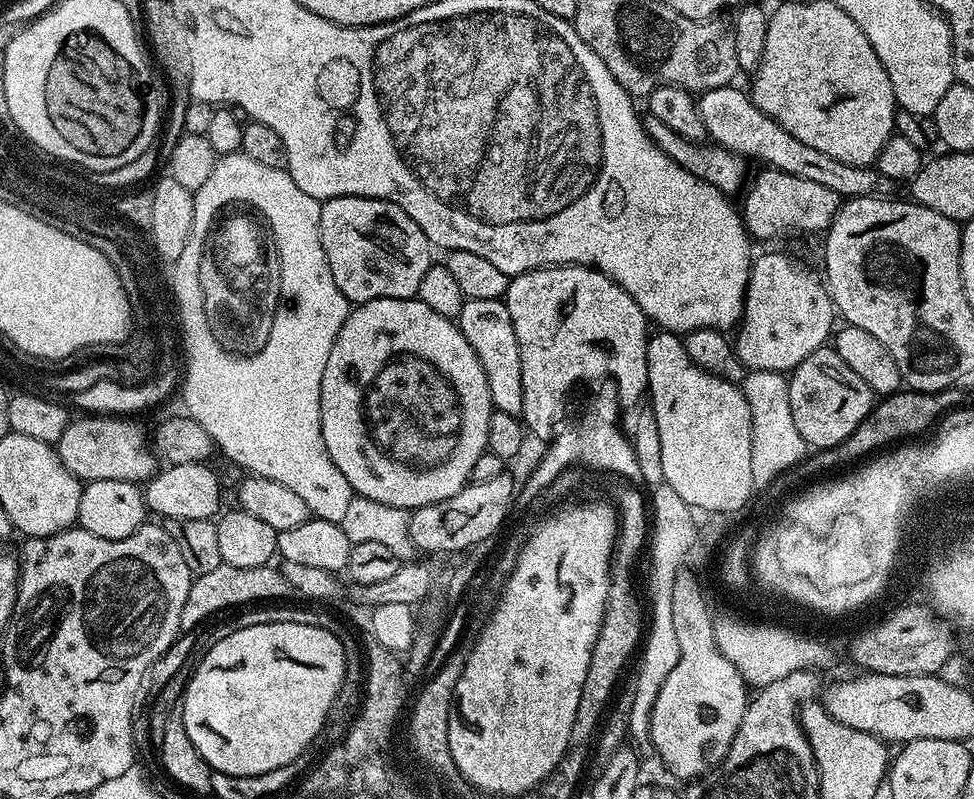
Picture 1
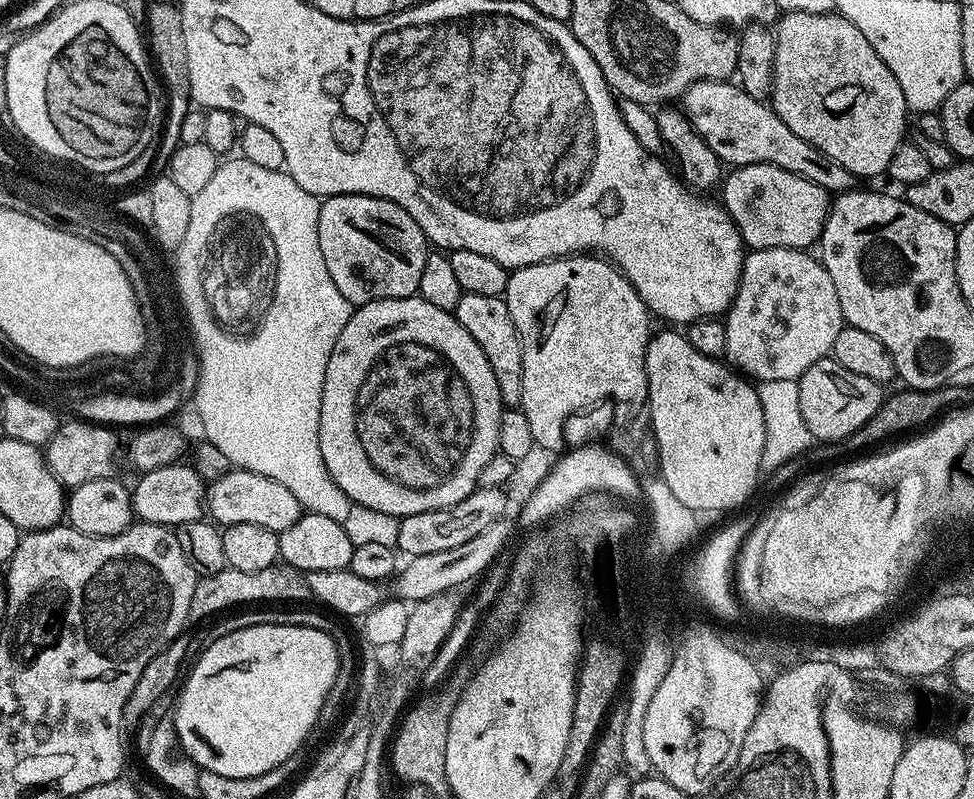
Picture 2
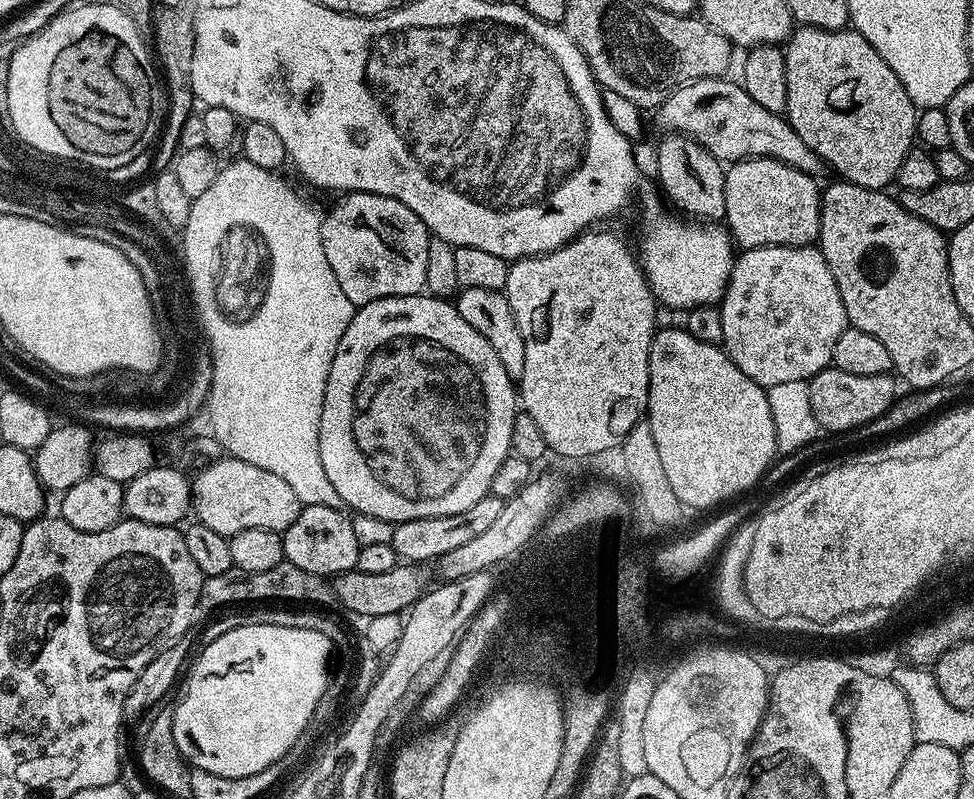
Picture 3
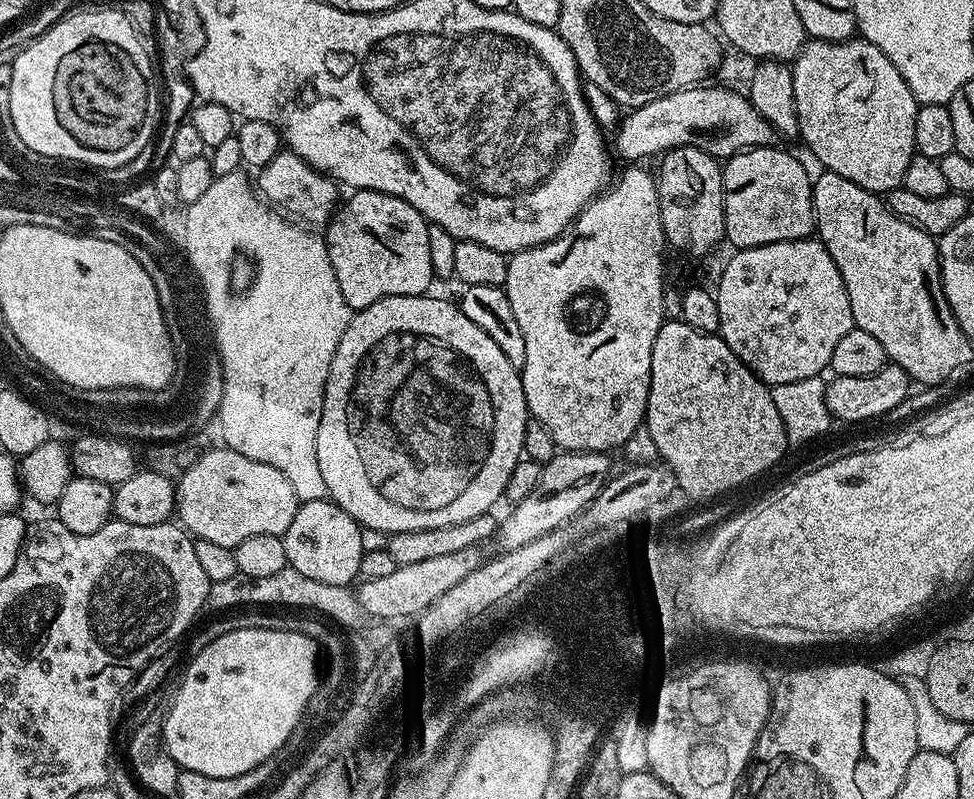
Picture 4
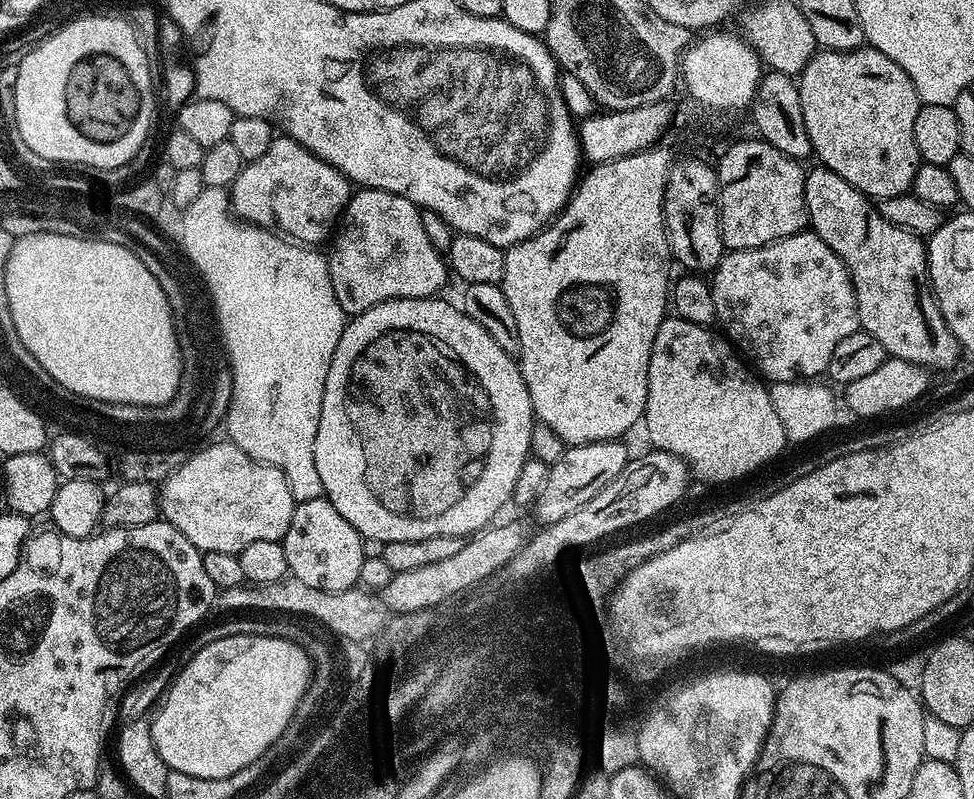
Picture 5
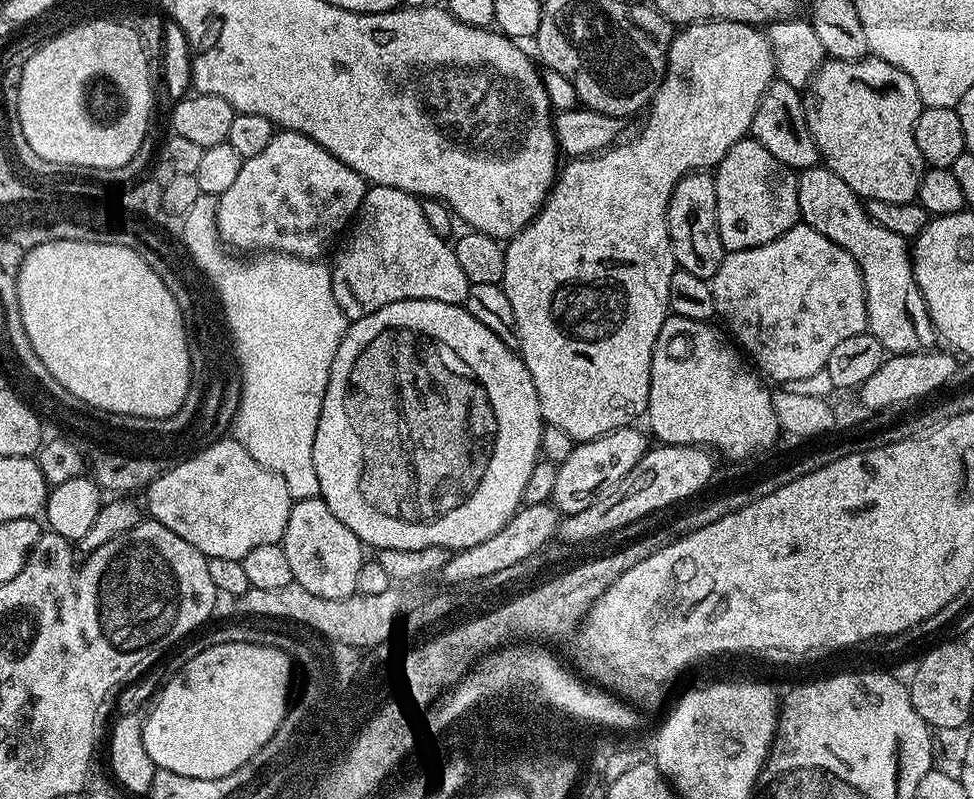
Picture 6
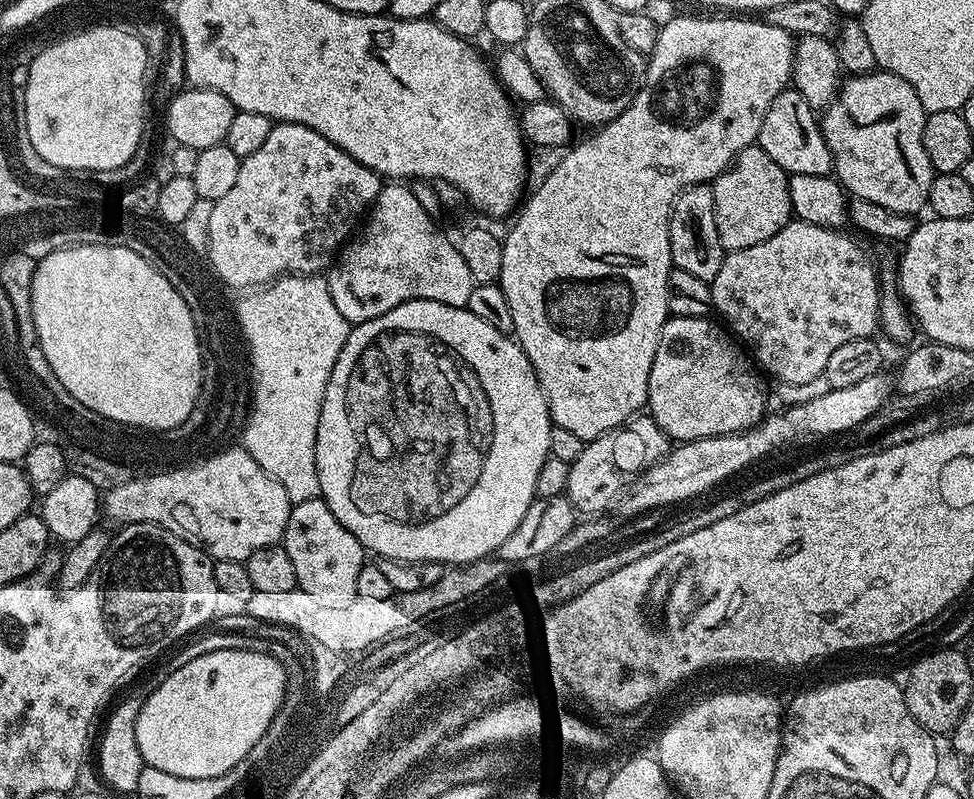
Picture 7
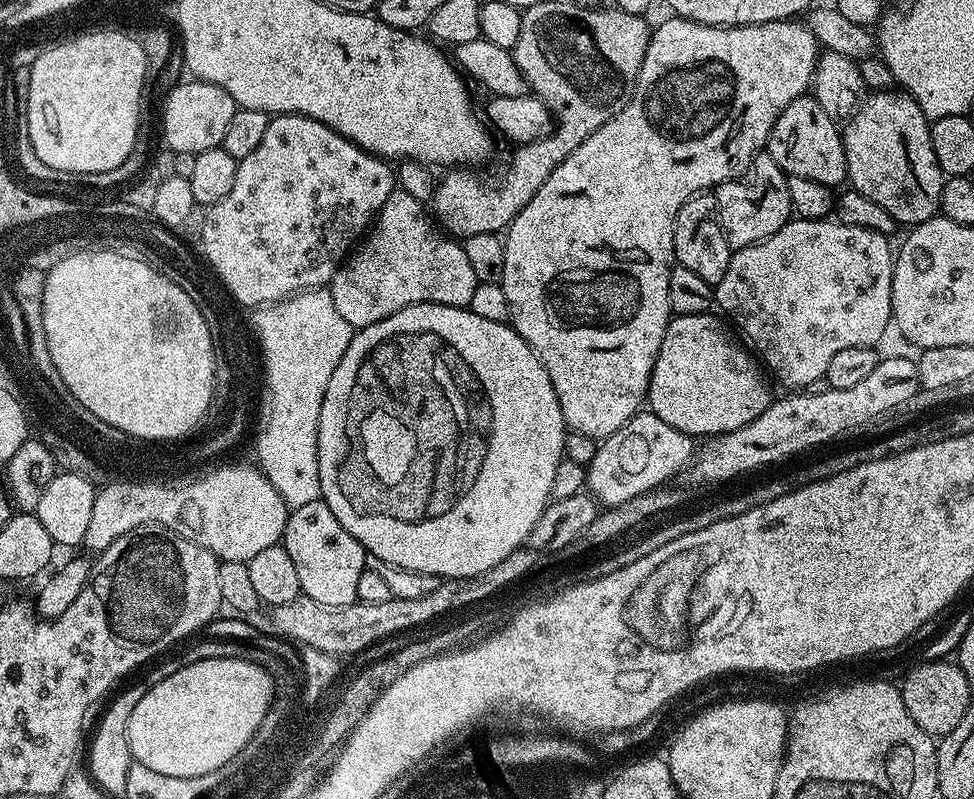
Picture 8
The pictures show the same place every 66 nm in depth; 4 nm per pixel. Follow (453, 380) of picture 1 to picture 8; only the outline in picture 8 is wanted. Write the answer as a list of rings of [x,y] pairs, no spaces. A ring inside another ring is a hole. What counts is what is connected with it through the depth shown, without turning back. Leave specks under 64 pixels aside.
[[[411,304],[390,314],[390,318],[382,318],[382,322],[353,331],[350,346],[346,346],[346,354],[342,354],[342,362],[338,362],[334,374],[330,374],[318,418],[320,499],[330,506],[334,518],[350,530],[368,556],[394,562],[399,568],[434,574],[444,580],[480,576],[498,566],[498,562],[505,560],[511,552],[528,544],[528,535],[552,500],[554,470],[558,470],[558,462],[565,459],[565,435],[562,406],[558,406],[558,394],[554,394],[550,374],[546,374],[546,366],[542,366],[536,351],[516,333],[511,323],[478,318],[469,307]]]

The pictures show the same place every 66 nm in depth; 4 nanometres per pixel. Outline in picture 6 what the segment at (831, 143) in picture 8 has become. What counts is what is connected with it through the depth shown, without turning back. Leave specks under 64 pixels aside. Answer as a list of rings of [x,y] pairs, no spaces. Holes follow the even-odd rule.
[[[779,78],[773,79],[770,87],[762,94],[758,110],[754,114],[751,135],[762,146],[766,146],[766,150],[770,150],[778,162],[790,169],[815,168],[821,163],[820,151],[810,134],[801,93]]]

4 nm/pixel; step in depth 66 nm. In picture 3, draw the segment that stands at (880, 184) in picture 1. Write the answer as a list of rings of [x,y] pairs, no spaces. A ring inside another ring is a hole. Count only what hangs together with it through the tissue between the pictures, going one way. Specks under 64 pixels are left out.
[[[715,76],[692,80],[675,88],[658,109],[665,129],[688,136],[721,162],[768,156],[772,160],[786,162],[786,166],[802,170],[807,176],[819,177],[820,171],[826,168],[824,161],[802,142],[802,138],[798,138],[787,119],[781,113],[764,109],[760,103],[754,102],[754,98],[750,98],[750,94],[746,94],[743,84],[728,79]]]

